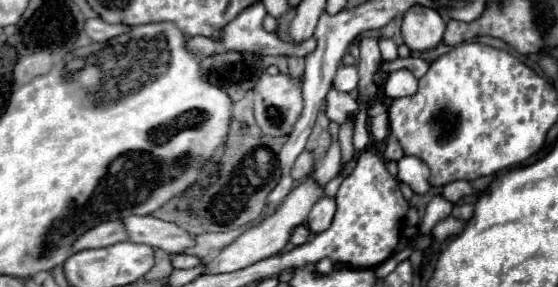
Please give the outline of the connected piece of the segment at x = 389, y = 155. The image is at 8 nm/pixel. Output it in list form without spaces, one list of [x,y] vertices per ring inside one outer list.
[[[388,138],[386,140],[386,146],[382,150],[382,158],[384,160],[390,160],[390,162],[398,162],[402,156],[404,156],[404,152],[402,152],[398,140],[396,138]]]

